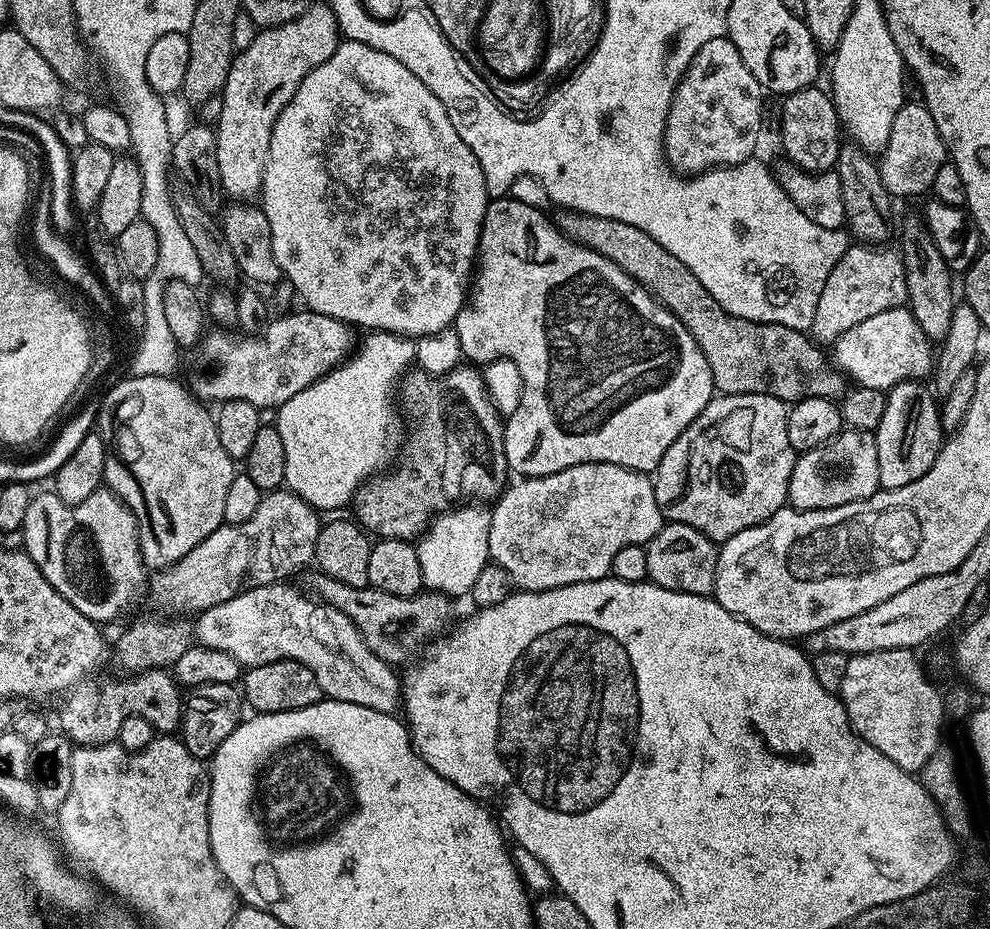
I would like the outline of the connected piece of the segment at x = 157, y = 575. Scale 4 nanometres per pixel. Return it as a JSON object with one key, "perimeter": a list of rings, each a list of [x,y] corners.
{"perimeter":[[[287,490],[261,495],[258,510],[246,522],[221,524],[177,564],[153,571],[150,592],[152,588],[153,594],[160,596],[165,613],[199,614],[251,588],[287,581],[315,561],[321,525],[321,513],[301,496]]]}

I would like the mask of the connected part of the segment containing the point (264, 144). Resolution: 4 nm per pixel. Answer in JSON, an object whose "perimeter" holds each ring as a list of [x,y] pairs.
{"perimeter":[[[316,2],[304,11],[298,18],[273,28],[265,28],[255,33],[257,36],[245,46],[244,52],[237,51],[232,58],[229,76],[222,89],[222,106],[220,117],[214,122],[217,142],[217,172],[220,184],[232,195],[236,202],[252,202],[261,195],[264,186],[264,167],[266,158],[270,154],[270,134],[274,122],[282,114],[282,110],[294,98],[298,86],[326,58],[334,54],[334,50],[342,42],[342,33],[334,10],[327,3]]]}

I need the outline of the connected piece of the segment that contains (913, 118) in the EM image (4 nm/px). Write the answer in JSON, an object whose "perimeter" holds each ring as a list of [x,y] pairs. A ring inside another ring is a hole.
{"perimeter":[[[905,102],[890,126],[890,138],[878,156],[880,181],[894,198],[920,196],[927,193],[934,182],[934,174],[946,163],[946,145],[934,126],[934,118],[923,104]]]}

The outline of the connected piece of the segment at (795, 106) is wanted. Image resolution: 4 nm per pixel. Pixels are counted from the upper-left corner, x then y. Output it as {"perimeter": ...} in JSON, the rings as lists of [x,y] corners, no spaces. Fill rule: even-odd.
{"perimeter":[[[820,86],[789,92],[780,108],[780,136],[784,139],[784,152],[791,163],[806,172],[826,172],[836,167],[842,143],[842,125],[831,95]]]}

